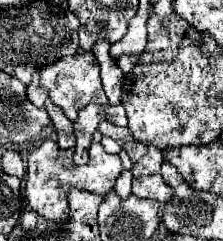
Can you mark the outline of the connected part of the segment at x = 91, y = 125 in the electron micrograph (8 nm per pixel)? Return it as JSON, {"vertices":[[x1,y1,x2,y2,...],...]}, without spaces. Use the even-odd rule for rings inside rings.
{"vertices":[[88,104,78,112,78,118,74,122,74,134,76,134,76,164,88,162,88,148,92,142,92,136,100,122,107,120,115,122,116,125,125,127,128,124,126,112,122,104,110,106,109,104],[118,114,118,115,114,115]]}

